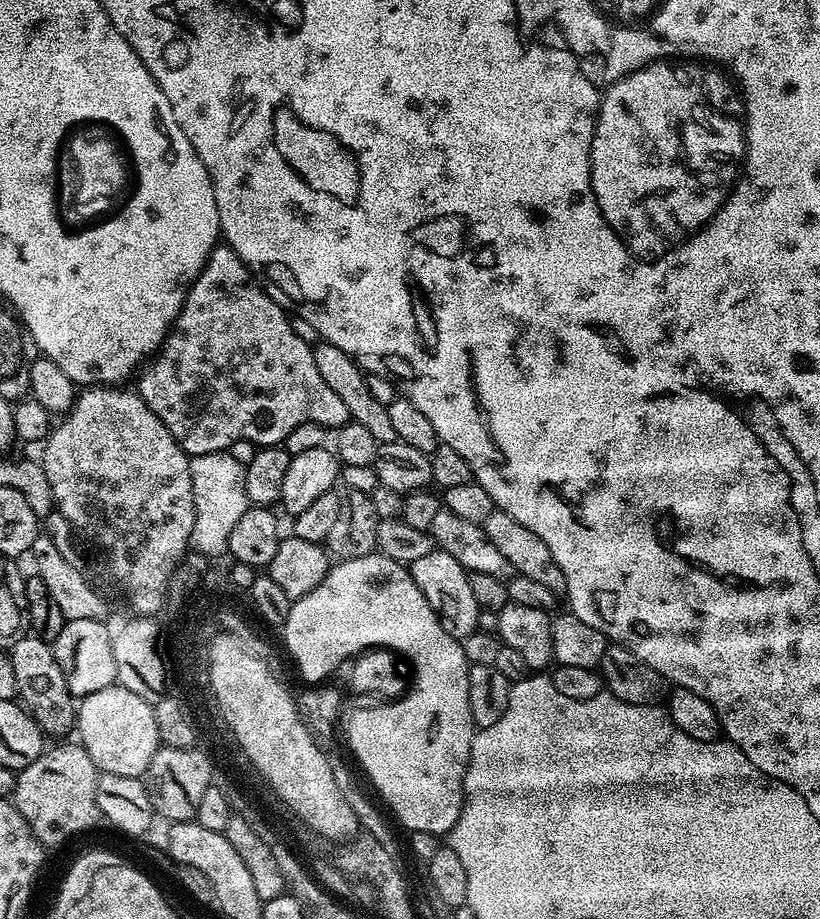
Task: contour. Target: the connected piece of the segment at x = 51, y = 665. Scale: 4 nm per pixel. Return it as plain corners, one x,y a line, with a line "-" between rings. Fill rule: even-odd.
29,634
14,642
10,655
14,662
14,675
18,677
19,699
31,709
30,715
39,724
40,731
45,734
53,732
56,736
63,732
71,733
74,728
74,697
69,692
66,678
54,658
51,643
41,636

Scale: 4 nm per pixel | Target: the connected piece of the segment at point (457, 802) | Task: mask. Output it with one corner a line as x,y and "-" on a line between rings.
379,554
333,563
326,578
322,578
310,594
293,600
282,632
284,644
301,678
309,680
307,683
312,686
331,677
341,656
358,654
363,647
393,644
413,660
411,693
401,703
395,703
391,710
363,713
362,718
352,719
352,745
355,752
360,752
360,760
365,760
369,766
367,773
376,776
376,784
382,785
378,796
385,800
387,811
400,819
402,827
409,828
408,832
412,834
425,832
439,838
447,837
458,822
464,805
464,775
474,735
468,685
470,663
464,657
461,641
442,630
434,610
430,610
430,602
426,602
422,590
418,590
411,571

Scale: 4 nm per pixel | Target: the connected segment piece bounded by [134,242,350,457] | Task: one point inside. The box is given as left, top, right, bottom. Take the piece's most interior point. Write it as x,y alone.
231,368

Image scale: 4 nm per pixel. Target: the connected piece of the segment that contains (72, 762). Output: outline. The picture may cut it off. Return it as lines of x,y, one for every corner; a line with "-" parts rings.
83,744
49,747
30,766
16,772
16,790
10,799
41,844
51,846
92,828
101,819
98,806
98,769

